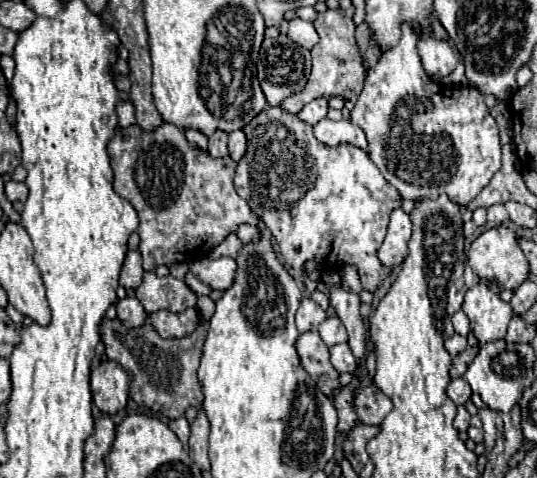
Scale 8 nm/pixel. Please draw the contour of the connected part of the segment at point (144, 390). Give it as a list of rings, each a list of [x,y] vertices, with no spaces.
[[[104,318],[102,324],[100,324],[100,338],[102,338],[102,344],[106,348],[106,356],[110,360],[116,360],[132,378],[132,384],[130,384],[130,398],[136,402],[136,404],[142,404],[146,408],[150,408],[154,414],[166,418],[166,420],[174,420],[174,418],[180,418],[184,416],[184,410],[194,406],[194,408],[200,408],[202,402],[204,402],[204,394],[202,394],[202,386],[198,382],[198,366],[200,366],[200,358],[202,358],[202,346],[204,346],[204,340],[206,340],[206,332],[208,332],[208,320],[200,320],[196,330],[188,336],[184,336],[184,344],[182,340],[164,340],[158,336],[158,332],[150,326],[148,322],[148,330],[130,330],[126,328],[118,318],[110,320],[110,318]]]

